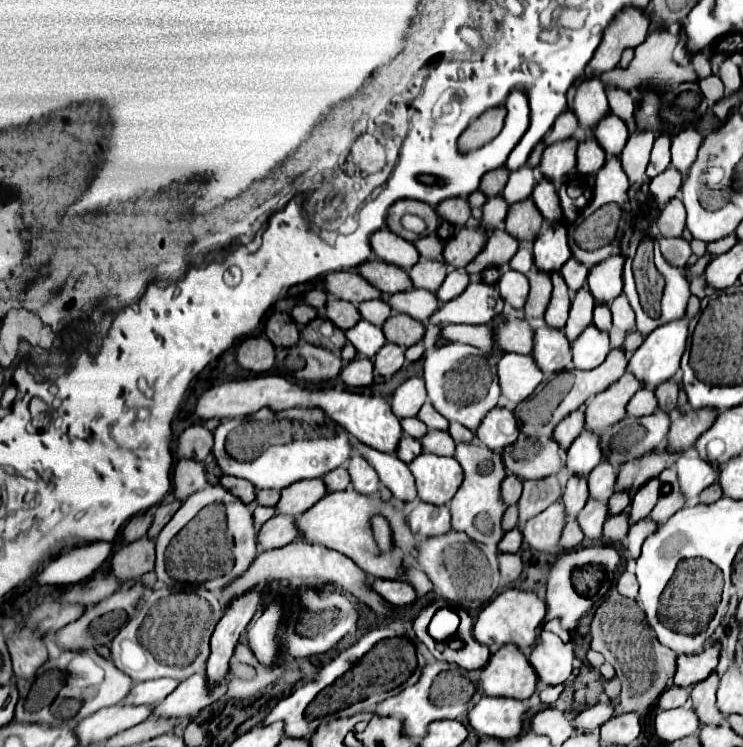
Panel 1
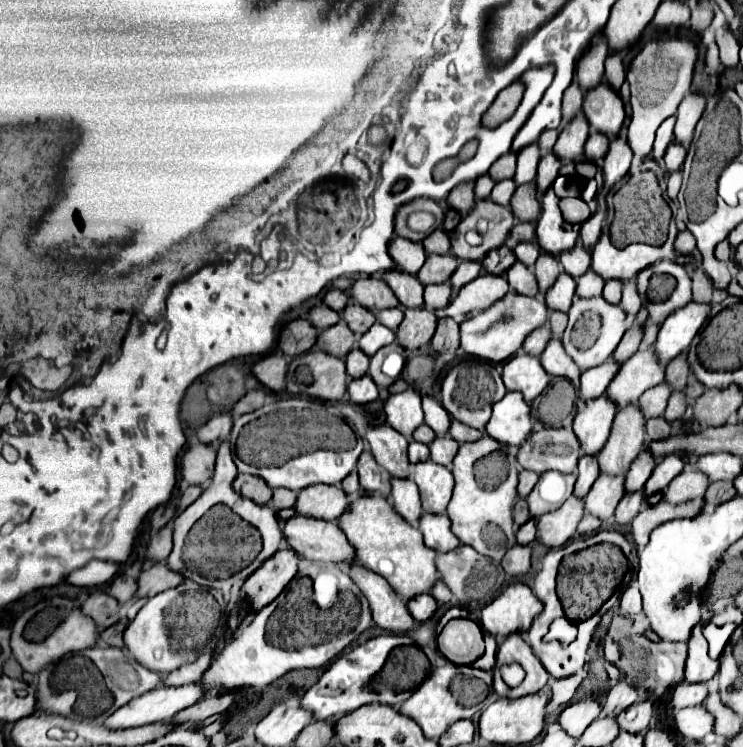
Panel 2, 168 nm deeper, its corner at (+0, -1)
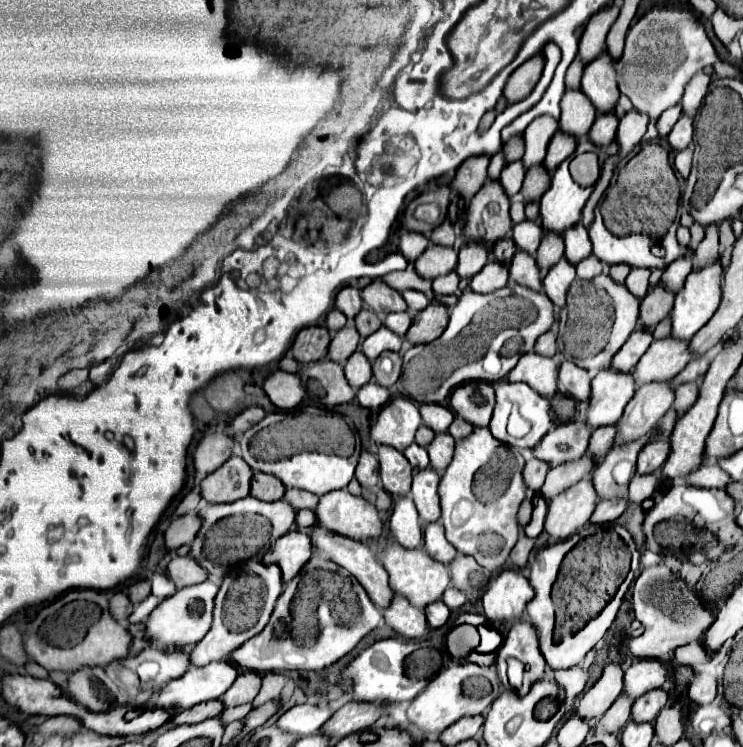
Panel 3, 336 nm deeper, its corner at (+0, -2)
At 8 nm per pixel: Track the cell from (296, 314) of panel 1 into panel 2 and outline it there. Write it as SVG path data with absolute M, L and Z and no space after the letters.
M326 305L314 307L314 309L310 311L310 321L312 321L312 325L314 325L316 329L320 329L320 331L322 331L322 329L328 329L328 327L332 327L332 325L336 325L340 319L342 319L340 313L332 311L332 309L326 307Z

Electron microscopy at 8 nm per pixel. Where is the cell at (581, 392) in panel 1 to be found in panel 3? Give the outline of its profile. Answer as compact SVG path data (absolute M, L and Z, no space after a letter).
M656 286L654 290L650 290L640 304L640 324L638 324L638 328L640 326L654 328L660 320L664 320L672 310L672 300L674 300L674 294L664 290L662 286Z

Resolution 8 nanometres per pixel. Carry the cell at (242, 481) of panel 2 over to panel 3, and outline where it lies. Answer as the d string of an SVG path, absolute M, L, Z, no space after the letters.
M254 474L252 478L252 486L250 486L250 496L258 498L258 500L264 500L264 502L276 502L276 500L282 500L286 492L286 486L276 480L274 476L270 474Z

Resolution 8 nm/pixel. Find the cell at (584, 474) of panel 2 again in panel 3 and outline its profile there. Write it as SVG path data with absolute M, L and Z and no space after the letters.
M616 426L596 428L596 432L592 432L590 446L588 446L588 456L592 456L594 464L598 464L608 454L608 450L612 448L614 436L616 436Z

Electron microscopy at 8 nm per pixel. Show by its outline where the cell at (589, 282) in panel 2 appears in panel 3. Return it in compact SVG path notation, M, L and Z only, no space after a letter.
M588 256L588 260L582 260L576 266L576 274L580 280L592 280L604 272L604 264L596 260L596 256Z

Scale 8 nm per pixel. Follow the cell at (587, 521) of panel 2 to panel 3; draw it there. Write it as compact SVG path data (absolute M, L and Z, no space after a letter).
M620 498L620 500L600 500L596 504L596 510L594 514L590 516L590 522L592 524L606 524L606 522L612 522L616 520L628 506L628 500L626 498Z

